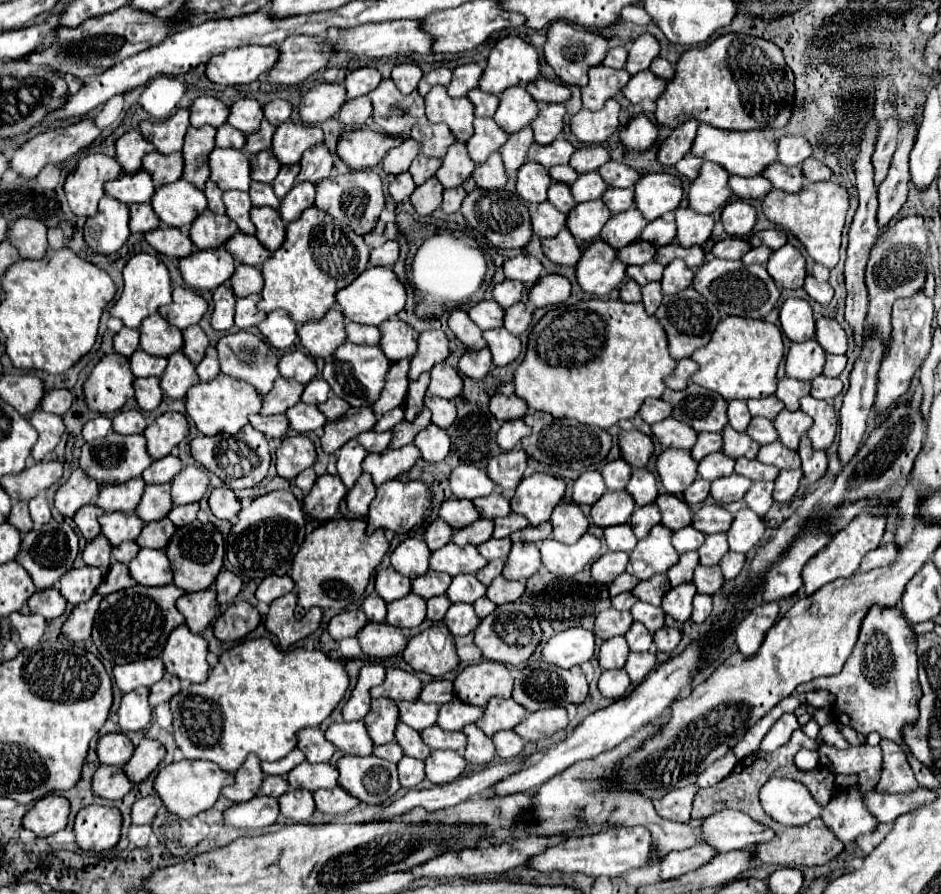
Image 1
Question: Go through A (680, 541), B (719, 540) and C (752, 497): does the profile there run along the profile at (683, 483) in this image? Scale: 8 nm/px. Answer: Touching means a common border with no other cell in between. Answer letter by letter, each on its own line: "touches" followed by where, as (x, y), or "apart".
A: apart
B: apart
C: apart

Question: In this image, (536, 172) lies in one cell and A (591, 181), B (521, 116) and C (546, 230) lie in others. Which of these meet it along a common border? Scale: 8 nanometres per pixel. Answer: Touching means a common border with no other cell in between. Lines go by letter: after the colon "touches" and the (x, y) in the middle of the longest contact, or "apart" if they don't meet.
A: apart
B: apart
C: touches (539, 203)

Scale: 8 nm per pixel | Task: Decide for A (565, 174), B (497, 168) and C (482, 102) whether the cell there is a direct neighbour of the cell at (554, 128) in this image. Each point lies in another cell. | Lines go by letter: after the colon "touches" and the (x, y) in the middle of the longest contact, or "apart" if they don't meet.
A: apart
B: apart
C: apart

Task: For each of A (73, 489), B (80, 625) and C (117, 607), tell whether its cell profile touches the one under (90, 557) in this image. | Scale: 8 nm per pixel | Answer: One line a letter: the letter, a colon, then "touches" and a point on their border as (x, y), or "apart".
A: apart
B: apart
C: apart

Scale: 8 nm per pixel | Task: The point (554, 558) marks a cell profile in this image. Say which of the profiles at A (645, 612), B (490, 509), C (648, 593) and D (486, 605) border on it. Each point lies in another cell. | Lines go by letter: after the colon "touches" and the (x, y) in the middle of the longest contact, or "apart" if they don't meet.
A: apart
B: apart
C: apart
D: apart

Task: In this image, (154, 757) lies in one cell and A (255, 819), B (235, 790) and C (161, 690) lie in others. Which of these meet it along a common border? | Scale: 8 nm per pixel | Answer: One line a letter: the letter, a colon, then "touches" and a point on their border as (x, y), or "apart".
A: apart
B: apart
C: apart

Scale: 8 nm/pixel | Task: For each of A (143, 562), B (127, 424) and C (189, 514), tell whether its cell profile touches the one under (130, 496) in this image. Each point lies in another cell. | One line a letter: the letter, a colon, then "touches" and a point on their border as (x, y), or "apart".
A: apart
B: apart
C: apart

